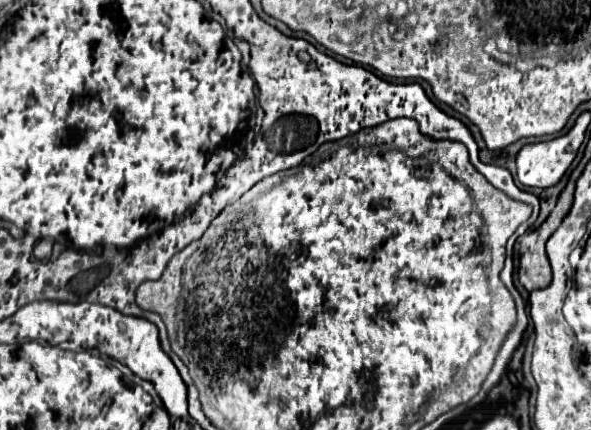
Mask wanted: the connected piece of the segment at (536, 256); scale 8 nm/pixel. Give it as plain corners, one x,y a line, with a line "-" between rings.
569,181
565,191
559,195
553,213
535,231
537,237
521,237
519,241
519,281
527,291
545,289
551,283
551,265
545,253
545,243
559,229
563,217
567,217
573,205
573,191
575,183

